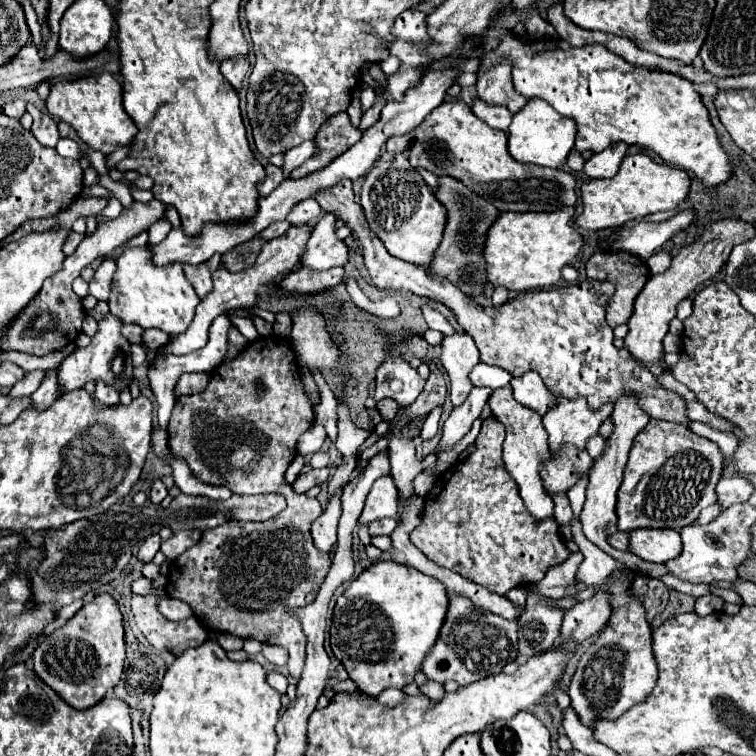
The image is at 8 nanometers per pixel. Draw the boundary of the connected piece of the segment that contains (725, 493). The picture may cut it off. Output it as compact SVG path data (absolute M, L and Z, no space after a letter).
M720 478L720 482L716 484L716 504L728 508L732 504L746 502L752 492L754 486L746 478Z

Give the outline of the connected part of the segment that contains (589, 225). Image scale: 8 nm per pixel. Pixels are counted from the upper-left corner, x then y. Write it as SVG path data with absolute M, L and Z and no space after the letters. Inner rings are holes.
M646 154L626 156L620 164L620 170L612 178L588 180L580 186L582 196L582 214L576 216L576 224L586 230L614 230L630 220L642 220L648 214L660 210L674 210L680 202L686 200L690 188L690 178L684 170L656 164Z

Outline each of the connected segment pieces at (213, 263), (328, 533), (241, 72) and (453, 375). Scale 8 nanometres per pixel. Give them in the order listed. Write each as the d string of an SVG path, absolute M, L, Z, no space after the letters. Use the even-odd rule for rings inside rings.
M214 254L210 260L196 264L196 266L184 264L184 274L200 298L204 298L212 290L212 272L218 266L220 266L220 254Z
M338 488L334 492L334 496L328 500L324 512L314 520L310 532L314 538L314 546L318 550L330 552L332 546L336 544L336 530L338 530L338 518L340 518L340 496L342 496L342 488Z
M244 56L226 58L226 60L220 62L220 72L222 72L222 76L224 76L236 90L242 88L242 80L246 78L248 68L250 68L250 62L248 62L248 58L244 58Z
M454 332L444 336L442 344L442 368L452 382L450 400L454 406L460 406L472 390L472 382L468 382L468 370L480 362L478 348L474 340L466 332Z

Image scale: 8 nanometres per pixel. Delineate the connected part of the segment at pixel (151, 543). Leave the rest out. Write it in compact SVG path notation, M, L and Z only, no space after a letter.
M152 534L152 536L148 536L146 540L144 540L144 544L140 546L140 550L138 550L138 560L142 562L142 564L148 564L148 562L152 562L152 558L154 558L154 554L160 550L160 536L158 534Z

